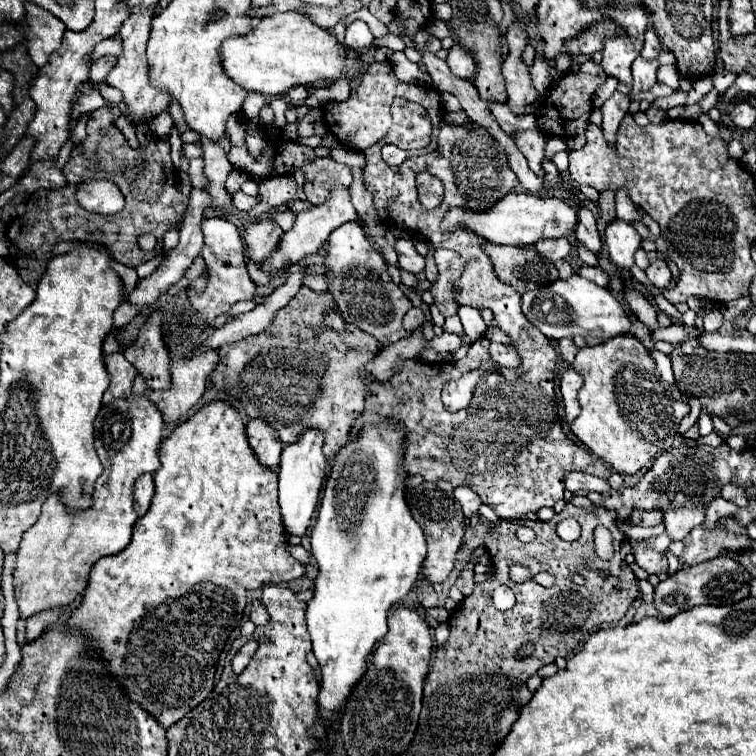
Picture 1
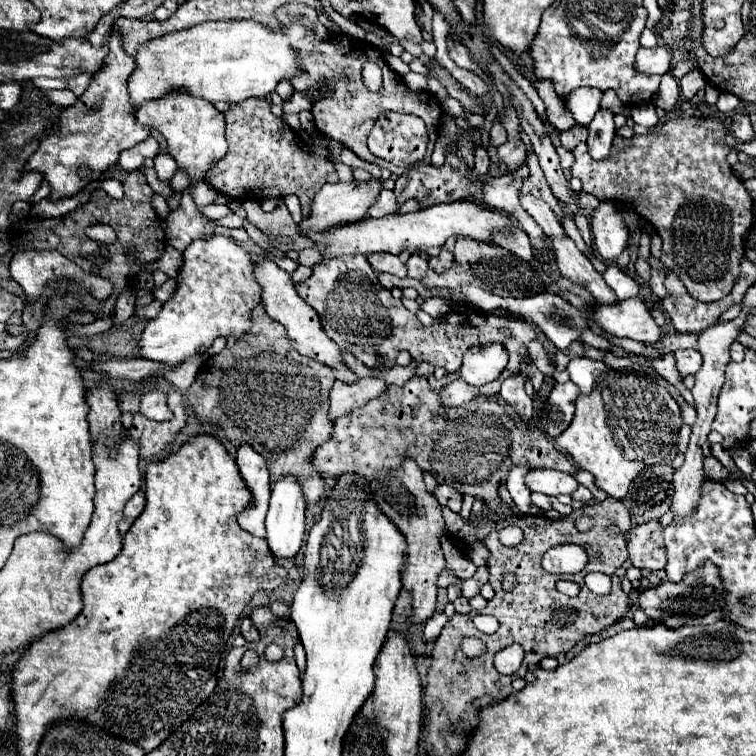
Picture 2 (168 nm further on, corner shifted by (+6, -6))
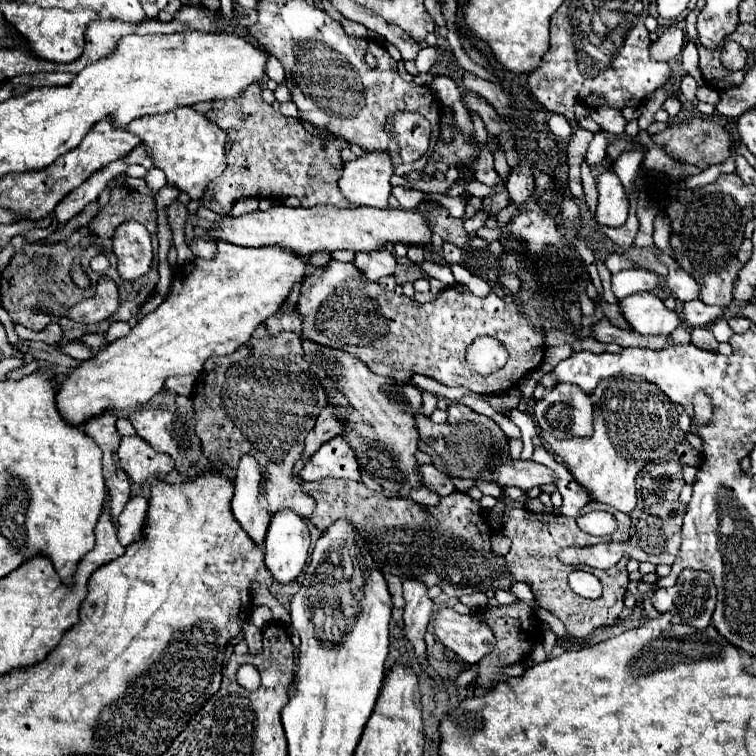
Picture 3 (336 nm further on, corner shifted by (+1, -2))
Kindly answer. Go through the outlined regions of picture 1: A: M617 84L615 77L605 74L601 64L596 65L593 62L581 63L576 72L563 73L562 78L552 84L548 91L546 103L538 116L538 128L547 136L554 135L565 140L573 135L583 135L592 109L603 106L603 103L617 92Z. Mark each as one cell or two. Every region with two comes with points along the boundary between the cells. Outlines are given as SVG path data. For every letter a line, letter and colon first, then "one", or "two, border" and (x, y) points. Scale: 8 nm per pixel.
A: two, border (607, 76), (592, 93), (591, 103), (594, 108)

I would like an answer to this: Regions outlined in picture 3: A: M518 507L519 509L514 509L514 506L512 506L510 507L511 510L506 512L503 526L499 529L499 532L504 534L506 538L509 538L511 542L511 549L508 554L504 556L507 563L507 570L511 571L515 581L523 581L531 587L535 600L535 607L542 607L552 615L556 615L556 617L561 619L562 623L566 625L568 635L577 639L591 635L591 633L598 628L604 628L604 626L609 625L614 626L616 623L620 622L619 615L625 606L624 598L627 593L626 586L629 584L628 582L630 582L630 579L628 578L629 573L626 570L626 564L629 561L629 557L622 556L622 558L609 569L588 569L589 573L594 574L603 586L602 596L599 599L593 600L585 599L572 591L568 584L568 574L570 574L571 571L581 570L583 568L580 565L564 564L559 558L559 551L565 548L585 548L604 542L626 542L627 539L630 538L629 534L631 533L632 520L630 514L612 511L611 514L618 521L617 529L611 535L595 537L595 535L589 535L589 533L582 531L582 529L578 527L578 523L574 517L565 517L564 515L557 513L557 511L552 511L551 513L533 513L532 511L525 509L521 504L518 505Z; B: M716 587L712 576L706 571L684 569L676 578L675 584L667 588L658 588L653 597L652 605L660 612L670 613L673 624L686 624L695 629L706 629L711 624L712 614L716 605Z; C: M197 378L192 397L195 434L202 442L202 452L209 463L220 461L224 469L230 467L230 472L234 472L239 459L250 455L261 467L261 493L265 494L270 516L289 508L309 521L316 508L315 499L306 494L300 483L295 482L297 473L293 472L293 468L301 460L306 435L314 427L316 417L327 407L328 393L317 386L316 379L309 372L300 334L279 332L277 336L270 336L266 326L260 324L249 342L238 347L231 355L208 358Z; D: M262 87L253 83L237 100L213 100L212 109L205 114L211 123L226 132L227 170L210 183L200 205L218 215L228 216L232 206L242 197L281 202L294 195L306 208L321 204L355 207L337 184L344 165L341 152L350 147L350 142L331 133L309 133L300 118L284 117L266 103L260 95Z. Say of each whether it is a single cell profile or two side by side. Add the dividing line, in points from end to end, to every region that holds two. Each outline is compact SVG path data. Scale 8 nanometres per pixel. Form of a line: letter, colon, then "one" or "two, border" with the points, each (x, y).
A: one
B: one
C: one
D: one

